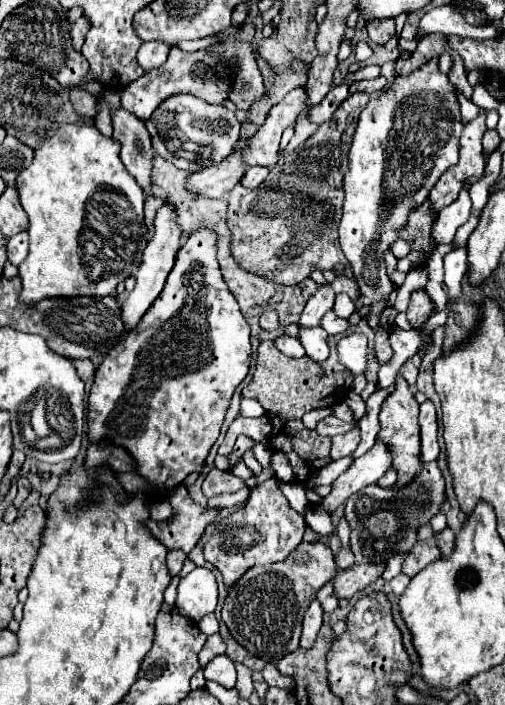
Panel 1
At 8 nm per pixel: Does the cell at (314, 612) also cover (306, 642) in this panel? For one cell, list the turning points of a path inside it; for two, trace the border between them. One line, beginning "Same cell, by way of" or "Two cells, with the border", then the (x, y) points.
Same cell, by way of (313, 629)

